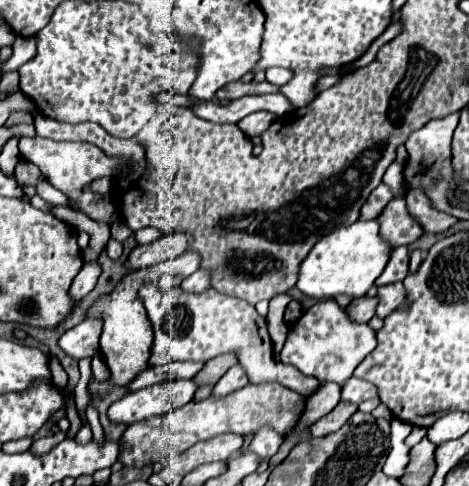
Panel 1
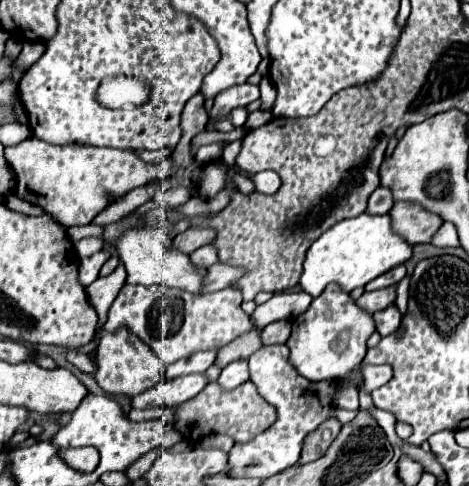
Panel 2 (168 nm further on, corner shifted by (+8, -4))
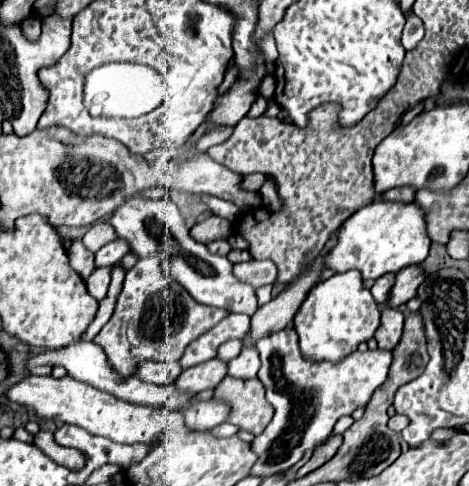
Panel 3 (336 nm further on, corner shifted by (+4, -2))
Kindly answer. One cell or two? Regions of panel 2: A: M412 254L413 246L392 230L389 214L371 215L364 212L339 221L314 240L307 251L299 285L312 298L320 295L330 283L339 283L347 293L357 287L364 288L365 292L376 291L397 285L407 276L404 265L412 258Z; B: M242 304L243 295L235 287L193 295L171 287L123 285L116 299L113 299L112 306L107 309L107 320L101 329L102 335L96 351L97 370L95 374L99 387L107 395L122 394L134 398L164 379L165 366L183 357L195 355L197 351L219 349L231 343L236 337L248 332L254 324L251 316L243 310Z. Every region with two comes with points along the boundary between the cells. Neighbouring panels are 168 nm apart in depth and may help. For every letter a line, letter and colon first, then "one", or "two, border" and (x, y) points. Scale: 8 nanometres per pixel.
A: two, border (403, 265), (394, 266), (369, 281), (364, 287)
B: two, border (102, 333), (108, 333), (115, 329), (126, 329), (145, 342), (164, 366)

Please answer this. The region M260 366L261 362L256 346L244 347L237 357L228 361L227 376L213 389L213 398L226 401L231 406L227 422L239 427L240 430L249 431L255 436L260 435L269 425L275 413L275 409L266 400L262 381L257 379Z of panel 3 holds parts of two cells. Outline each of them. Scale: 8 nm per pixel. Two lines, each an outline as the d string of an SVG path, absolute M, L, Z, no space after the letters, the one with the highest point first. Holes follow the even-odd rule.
M244 347L242 352L227 363L227 376L236 379L257 378L261 362L259 353L255 347Z
M226 376L213 390L213 398L226 401L231 406L227 422L240 430L258 436L272 421L275 409L266 400L260 379Z

